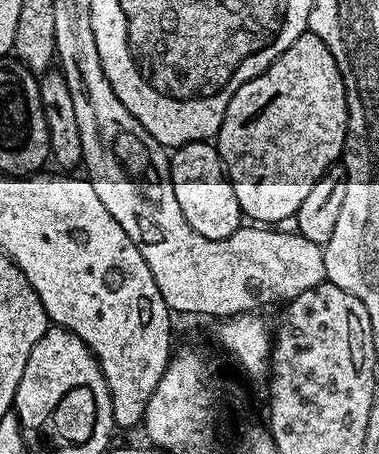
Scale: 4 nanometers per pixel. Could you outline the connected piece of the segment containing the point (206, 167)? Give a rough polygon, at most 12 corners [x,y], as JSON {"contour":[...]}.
{"contour":[[212,141],[176,147],[175,200],[207,240],[241,229],[239,200]]}

